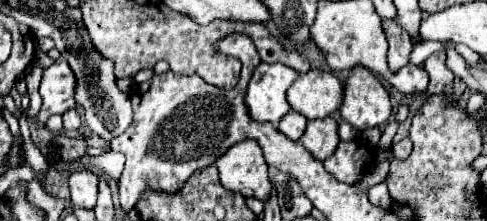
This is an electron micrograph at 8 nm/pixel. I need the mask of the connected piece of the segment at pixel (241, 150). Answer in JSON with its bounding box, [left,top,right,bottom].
[215,140,273,202]

